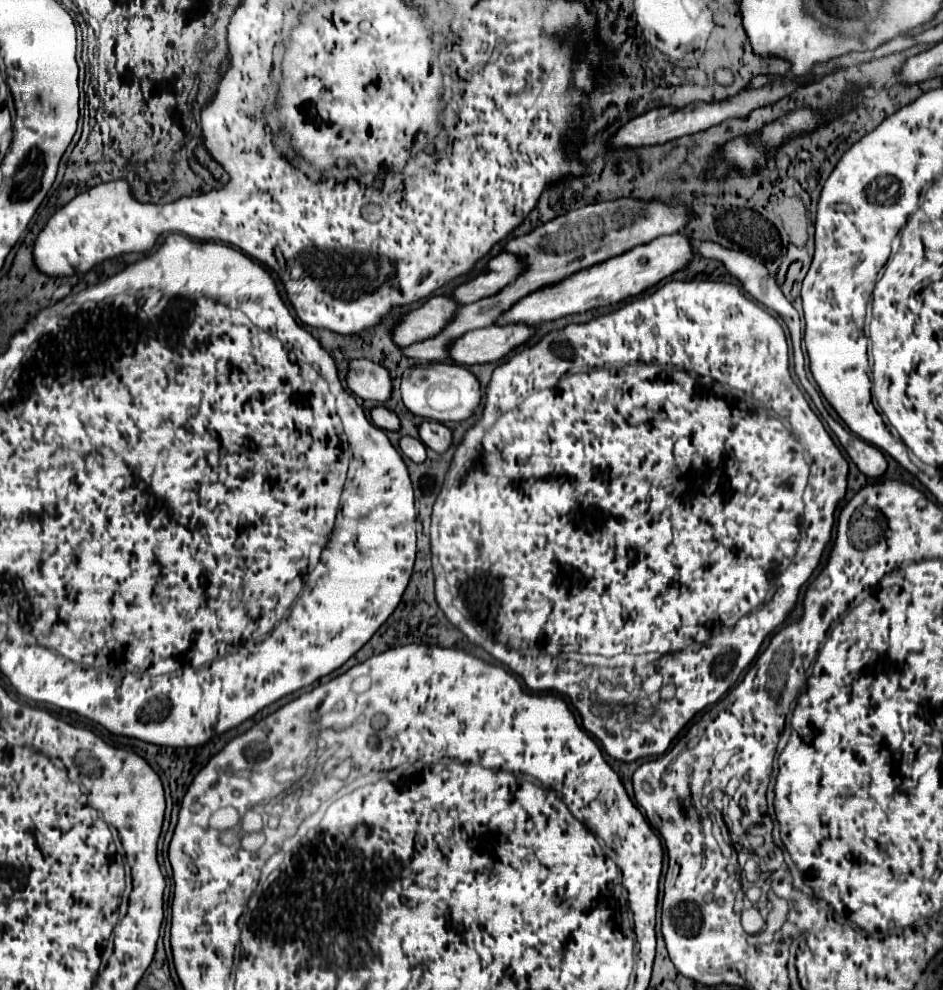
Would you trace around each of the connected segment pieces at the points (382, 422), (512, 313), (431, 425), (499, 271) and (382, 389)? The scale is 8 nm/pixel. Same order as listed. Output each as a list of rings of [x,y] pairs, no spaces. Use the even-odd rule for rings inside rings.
[[[378,405],[372,409],[372,421],[382,427],[382,429],[388,429],[388,431],[400,431],[400,419],[394,411],[390,411],[388,407],[384,405]]]
[[[684,233],[658,237],[646,245],[638,245],[638,247],[630,249],[624,255],[612,257],[600,265],[578,271],[576,275],[570,275],[570,279],[564,279],[562,283],[556,283],[556,285],[544,287],[536,293],[530,293],[528,297],[520,299],[510,311],[506,311],[496,321],[496,325],[504,325],[504,323],[532,323],[532,325],[536,325],[542,321],[560,319],[564,315],[584,313],[588,309],[598,309],[598,307],[620,303],[628,297],[636,297],[644,291],[648,291],[662,279],[666,279],[678,271],[684,271],[688,267],[688,263],[692,261],[694,253],[698,253],[698,249],[696,249],[696,245],[692,245],[688,235],[684,235]]]
[[[426,421],[420,425],[418,431],[420,431],[420,439],[424,441],[424,445],[434,449],[436,453],[444,453],[452,445],[452,429],[448,429],[446,425],[438,421]]]
[[[500,253],[498,257],[490,259],[486,265],[486,271],[474,281],[462,283],[454,289],[452,297],[460,299],[464,305],[480,301],[484,297],[492,297],[498,291],[502,291],[506,285],[516,281],[526,271],[526,263],[522,257],[512,253]]]
[[[352,359],[348,369],[348,387],[362,399],[386,403],[392,397],[392,377],[382,365],[368,359]]]

